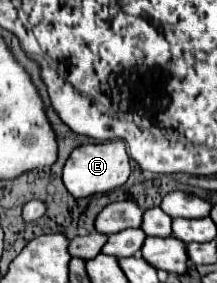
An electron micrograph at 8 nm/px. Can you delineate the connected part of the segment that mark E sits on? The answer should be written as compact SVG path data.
M115 140L115 142L101 142L101 144L83 144L75 148L63 168L63 182L75 198L85 198L91 194L105 194L113 188L123 186L129 174L131 174L131 166L129 166L125 144L121 140Z

